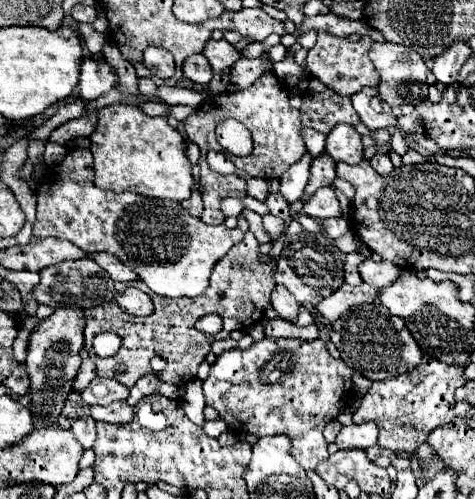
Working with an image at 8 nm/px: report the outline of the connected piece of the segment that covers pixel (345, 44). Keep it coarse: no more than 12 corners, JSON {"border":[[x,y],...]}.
{"border":[[317,34],[305,66],[337,94],[379,84],[373,40]]}

